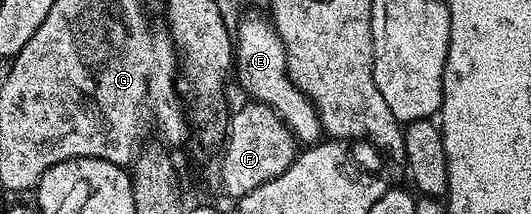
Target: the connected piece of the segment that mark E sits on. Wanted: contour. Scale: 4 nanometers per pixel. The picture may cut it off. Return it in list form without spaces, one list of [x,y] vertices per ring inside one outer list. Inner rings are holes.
[[[267,16],[250,17],[234,31],[234,81],[237,81],[253,102],[270,107],[286,123],[301,146],[321,140],[320,117],[310,98],[290,79],[286,47]]]

